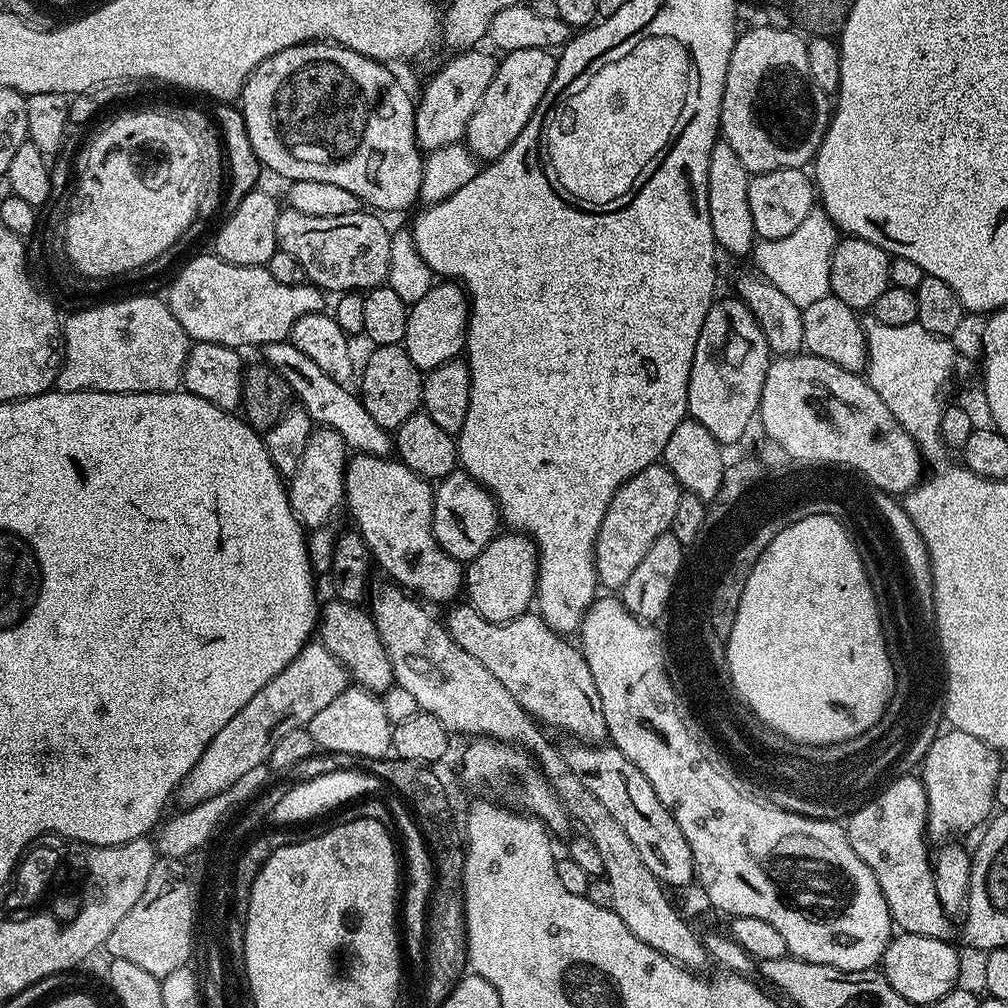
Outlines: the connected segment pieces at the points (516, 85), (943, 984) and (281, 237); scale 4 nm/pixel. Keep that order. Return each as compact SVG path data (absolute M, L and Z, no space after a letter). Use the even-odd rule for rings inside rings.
M547 48L514 50L503 59L497 63L494 78L490 86L486 86L486 94L482 94L482 102L468 123L466 146L480 162L497 160L510 150L518 134L522 134L526 122L530 122L538 102L542 102L558 63L557 57Z
M900 932L893 935L888 941L882 971L884 977L910 1002L918 1002L921 1006L927 1006L930 1002L938 1002L952 988L957 987L960 976L960 956L956 948L947 939L939 940L922 934L910 934Z
M284 206L278 214L276 247L296 258L305 277L325 293L379 288L388 278L392 241L390 228L379 219L383 220L368 210L338 214L338 218L313 218Z

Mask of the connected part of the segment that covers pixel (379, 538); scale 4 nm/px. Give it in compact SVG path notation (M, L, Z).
M356 454L349 459L348 467L344 470L344 504L352 515L355 531L359 532L364 545L372 551L372 559L389 572L391 579L401 588L425 601L434 603L452 602L461 595L464 587L465 569L461 561L448 556L432 533L432 501L434 488L424 477L414 474L399 459L387 456L365 456Z

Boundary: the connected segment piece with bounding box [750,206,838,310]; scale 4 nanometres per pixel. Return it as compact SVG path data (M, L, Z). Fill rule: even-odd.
M817 206L806 214L806 219L786 238L777 240L757 239L752 245L750 261L757 273L765 276L794 306L801 310L810 306L810 302L818 302L818 298L829 295L828 279L830 278L830 262L832 249L838 240L838 229L832 219L824 212L823 207Z

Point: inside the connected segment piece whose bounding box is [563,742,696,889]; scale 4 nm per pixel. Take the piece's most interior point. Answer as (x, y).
(626, 792)

